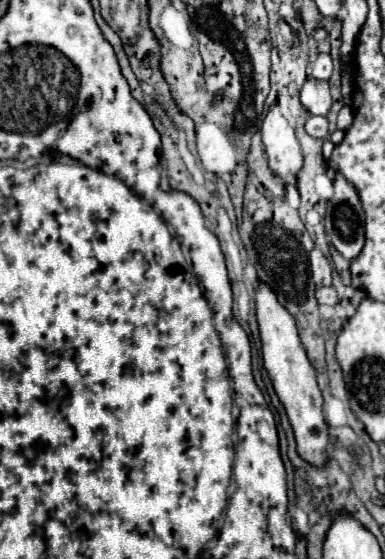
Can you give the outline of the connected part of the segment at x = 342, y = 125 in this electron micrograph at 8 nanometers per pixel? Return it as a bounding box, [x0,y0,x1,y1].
[337,104,353,130]

